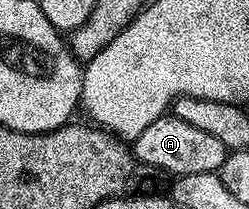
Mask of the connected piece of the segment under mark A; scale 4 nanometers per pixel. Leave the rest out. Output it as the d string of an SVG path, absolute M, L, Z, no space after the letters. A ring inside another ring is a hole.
M164 115L153 119L141 135L133 142L136 160L152 165L155 169L168 169L171 175L197 175L198 173L218 173L225 163L229 150L215 136L185 123L185 119L177 119L173 115Z

